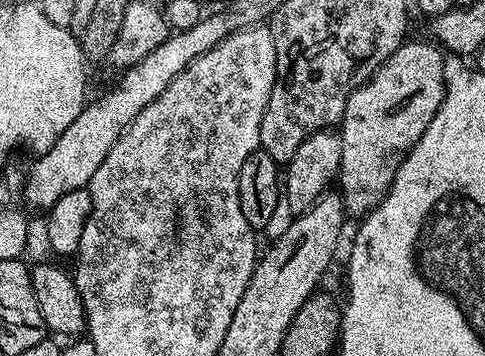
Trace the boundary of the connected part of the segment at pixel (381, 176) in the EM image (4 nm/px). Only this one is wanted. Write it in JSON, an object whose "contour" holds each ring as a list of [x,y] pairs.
{"contour":[[[401,43],[400,48],[361,87],[350,93],[350,101],[346,101],[344,115],[338,124],[338,134],[342,141],[338,194],[344,198],[344,209],[349,216],[367,215],[388,196],[404,156],[420,140],[422,133],[426,133],[426,125],[434,121],[434,113],[438,113],[438,109],[444,105],[445,56],[439,46],[428,43]]]}

